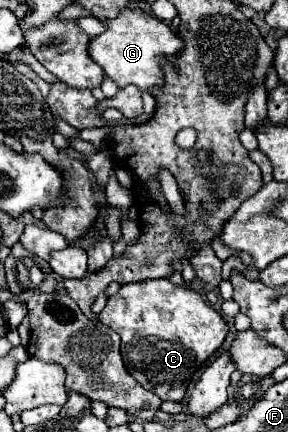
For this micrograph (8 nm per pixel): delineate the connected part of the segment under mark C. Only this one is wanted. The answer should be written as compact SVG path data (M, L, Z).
M146 279L138 283L124 283L116 295L112 295L100 313L100 321L114 329L122 339L122 357L128 373L146 389L156 393L162 401L182 401L186 395L186 387L192 381L196 369L200 369L210 355L214 355L226 335L228 325L224 323L222 315L212 309L194 289L172 285L168 279Z

